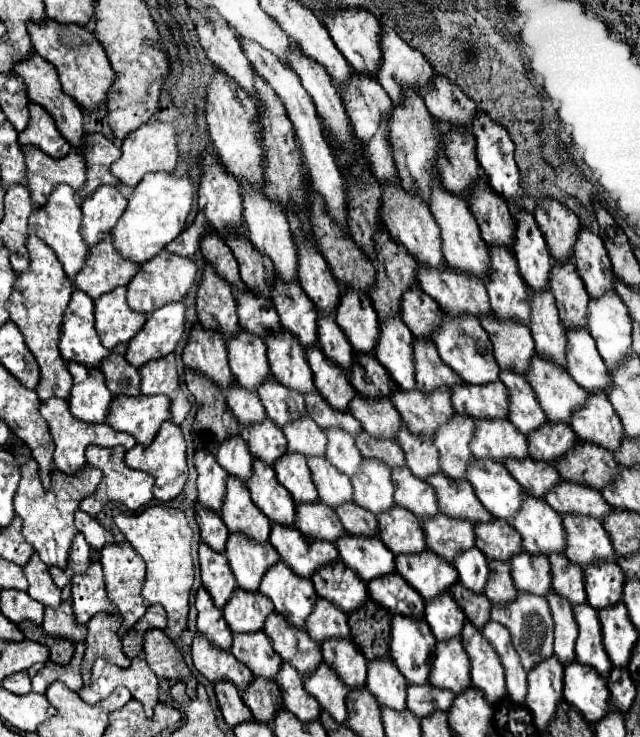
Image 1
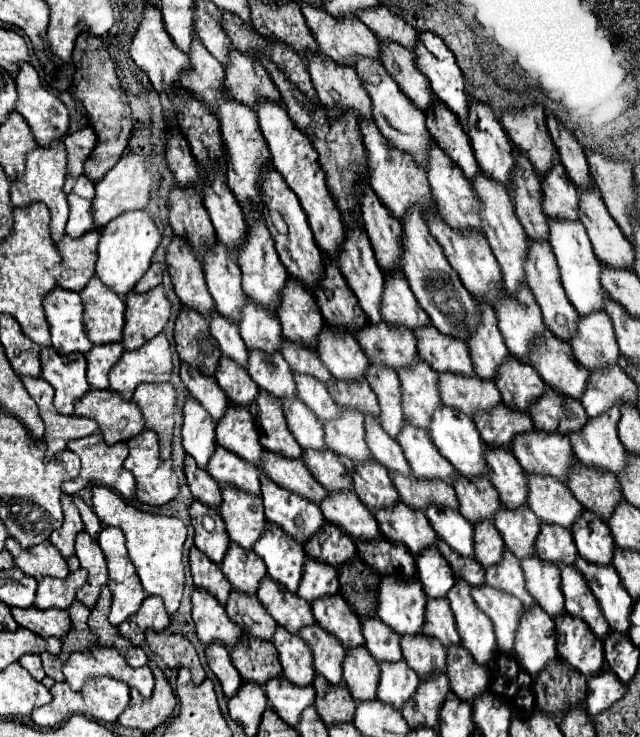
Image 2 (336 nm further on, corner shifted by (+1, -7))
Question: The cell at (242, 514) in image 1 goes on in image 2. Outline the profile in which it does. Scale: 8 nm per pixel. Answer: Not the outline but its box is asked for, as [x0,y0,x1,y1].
[206,446,260,494]

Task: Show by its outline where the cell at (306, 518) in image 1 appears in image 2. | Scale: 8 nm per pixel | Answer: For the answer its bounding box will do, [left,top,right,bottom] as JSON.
[262,452,328,504]

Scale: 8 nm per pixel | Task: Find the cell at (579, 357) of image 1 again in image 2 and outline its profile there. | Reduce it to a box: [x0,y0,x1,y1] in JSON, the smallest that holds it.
[524,238,578,340]

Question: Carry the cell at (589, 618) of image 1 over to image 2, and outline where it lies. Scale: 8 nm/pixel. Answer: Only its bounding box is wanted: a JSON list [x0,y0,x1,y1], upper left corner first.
[558,564,610,638]

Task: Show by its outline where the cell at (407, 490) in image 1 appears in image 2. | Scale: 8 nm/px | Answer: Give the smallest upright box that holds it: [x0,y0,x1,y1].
[364,414,410,476]

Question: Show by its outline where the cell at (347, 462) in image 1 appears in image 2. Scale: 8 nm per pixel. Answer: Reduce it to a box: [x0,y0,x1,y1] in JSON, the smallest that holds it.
[294,372,340,422]

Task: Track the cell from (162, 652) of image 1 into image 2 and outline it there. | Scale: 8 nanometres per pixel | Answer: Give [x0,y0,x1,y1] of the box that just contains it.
[146,632,206,684]

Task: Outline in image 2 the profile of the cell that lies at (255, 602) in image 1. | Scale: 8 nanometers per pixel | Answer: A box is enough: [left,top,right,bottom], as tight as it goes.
[222,542,266,594]

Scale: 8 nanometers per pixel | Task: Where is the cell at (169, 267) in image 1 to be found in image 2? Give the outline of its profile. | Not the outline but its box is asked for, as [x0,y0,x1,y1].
[122,286,170,350]

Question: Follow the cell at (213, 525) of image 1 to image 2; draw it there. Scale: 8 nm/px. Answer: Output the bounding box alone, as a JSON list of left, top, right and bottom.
[184,454,220,506]

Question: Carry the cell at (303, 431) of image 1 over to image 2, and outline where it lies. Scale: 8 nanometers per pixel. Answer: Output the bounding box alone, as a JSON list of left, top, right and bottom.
[248,350,296,400]

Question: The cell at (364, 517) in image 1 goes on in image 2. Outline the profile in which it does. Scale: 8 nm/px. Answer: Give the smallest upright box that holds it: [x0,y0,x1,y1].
[302,450,354,492]

